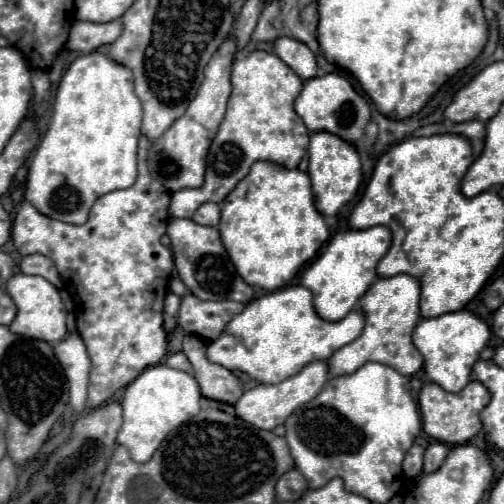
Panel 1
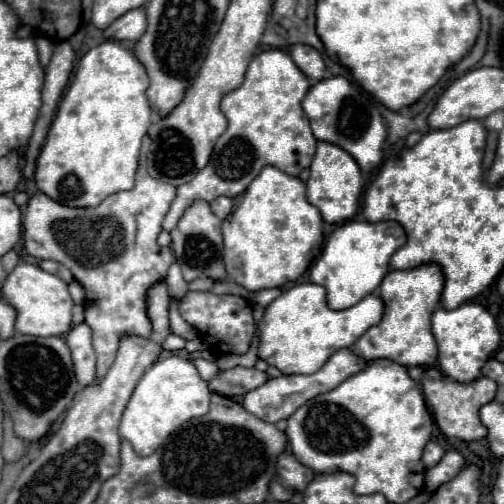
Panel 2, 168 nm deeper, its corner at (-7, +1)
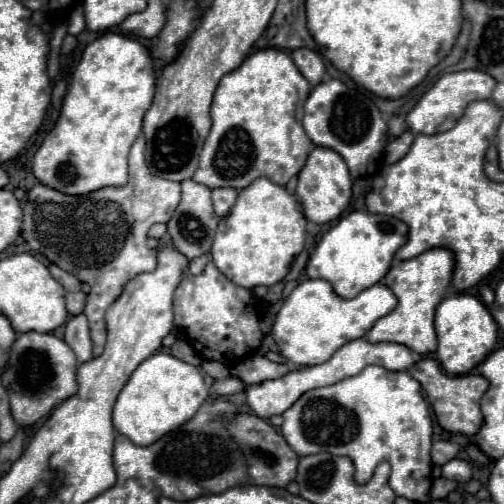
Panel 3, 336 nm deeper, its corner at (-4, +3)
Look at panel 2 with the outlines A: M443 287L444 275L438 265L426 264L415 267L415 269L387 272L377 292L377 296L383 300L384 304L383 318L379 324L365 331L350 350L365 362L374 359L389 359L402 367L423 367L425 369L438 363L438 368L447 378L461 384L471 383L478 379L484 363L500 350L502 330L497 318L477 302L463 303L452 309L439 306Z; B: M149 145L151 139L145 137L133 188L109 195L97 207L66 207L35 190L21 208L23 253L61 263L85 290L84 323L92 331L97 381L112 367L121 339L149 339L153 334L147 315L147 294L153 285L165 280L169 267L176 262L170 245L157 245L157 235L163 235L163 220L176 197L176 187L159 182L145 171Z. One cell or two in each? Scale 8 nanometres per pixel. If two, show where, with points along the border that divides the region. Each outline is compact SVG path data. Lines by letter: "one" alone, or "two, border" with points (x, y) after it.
A: two, border (438, 305), (431, 313), (429, 319), (430, 331), (437, 348), (435, 359), (437, 362)
B: one

